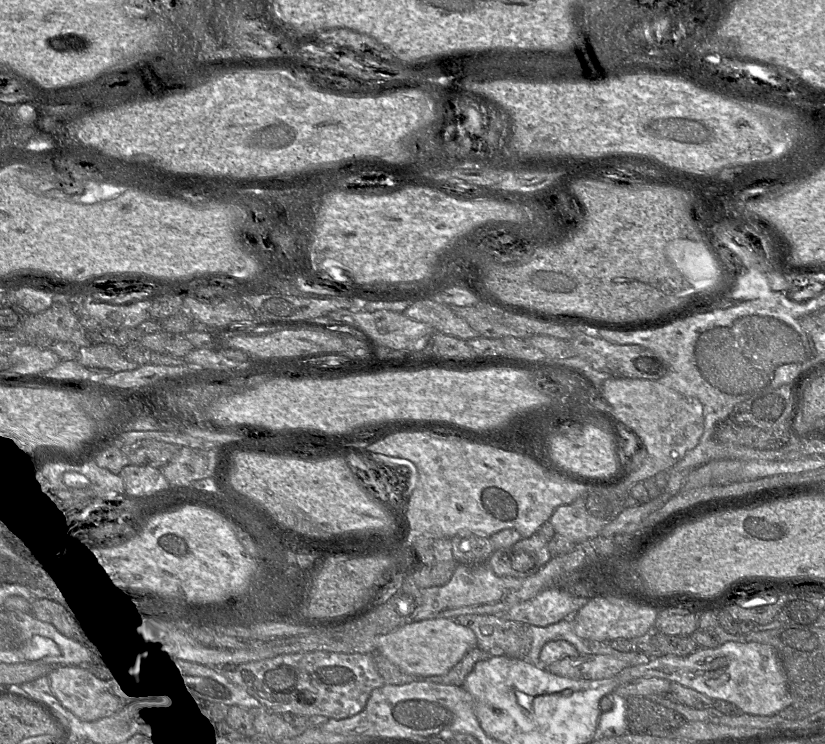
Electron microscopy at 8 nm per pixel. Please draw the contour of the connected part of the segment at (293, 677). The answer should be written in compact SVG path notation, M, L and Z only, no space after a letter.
M327 651L291 653L239 664L232 671L217 670L257 698L264 709L279 715L322 715L329 719L351 717L365 708L374 689L385 685L376 669L373 654Z

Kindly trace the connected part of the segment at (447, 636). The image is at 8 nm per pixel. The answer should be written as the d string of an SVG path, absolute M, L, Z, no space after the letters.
M435 618L406 624L381 636L377 653L382 654L403 672L417 678L448 673L471 649L477 647L475 633L455 619Z

